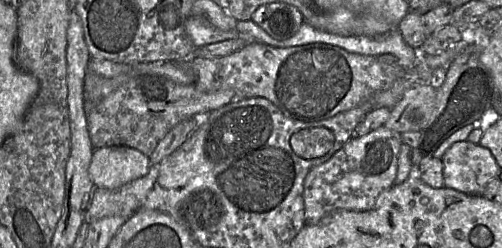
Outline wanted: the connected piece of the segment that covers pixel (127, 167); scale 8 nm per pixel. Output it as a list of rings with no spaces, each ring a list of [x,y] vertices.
[[[108,146],[94,149],[89,167],[95,187],[118,189],[149,171],[149,157],[126,146]]]

